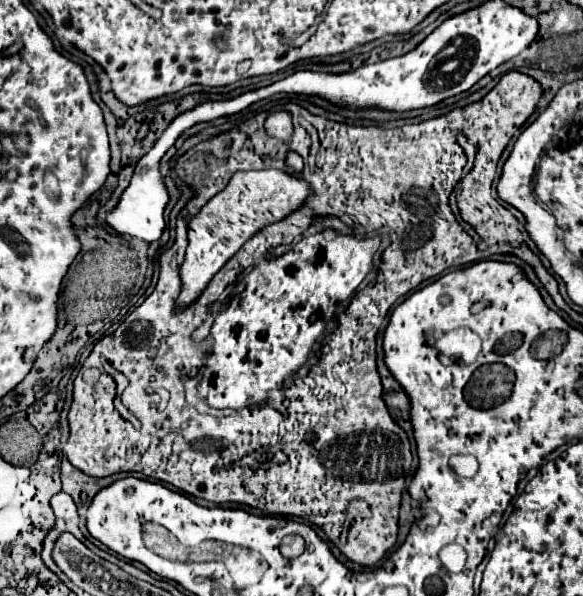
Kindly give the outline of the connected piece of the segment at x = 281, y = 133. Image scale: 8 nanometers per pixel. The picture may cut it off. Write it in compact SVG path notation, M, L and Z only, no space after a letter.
M289 111L271 113L271 115L267 117L267 121L265 121L265 131L267 131L271 137L287 143L287 141L291 139L291 135L293 135L291 113L289 113Z

